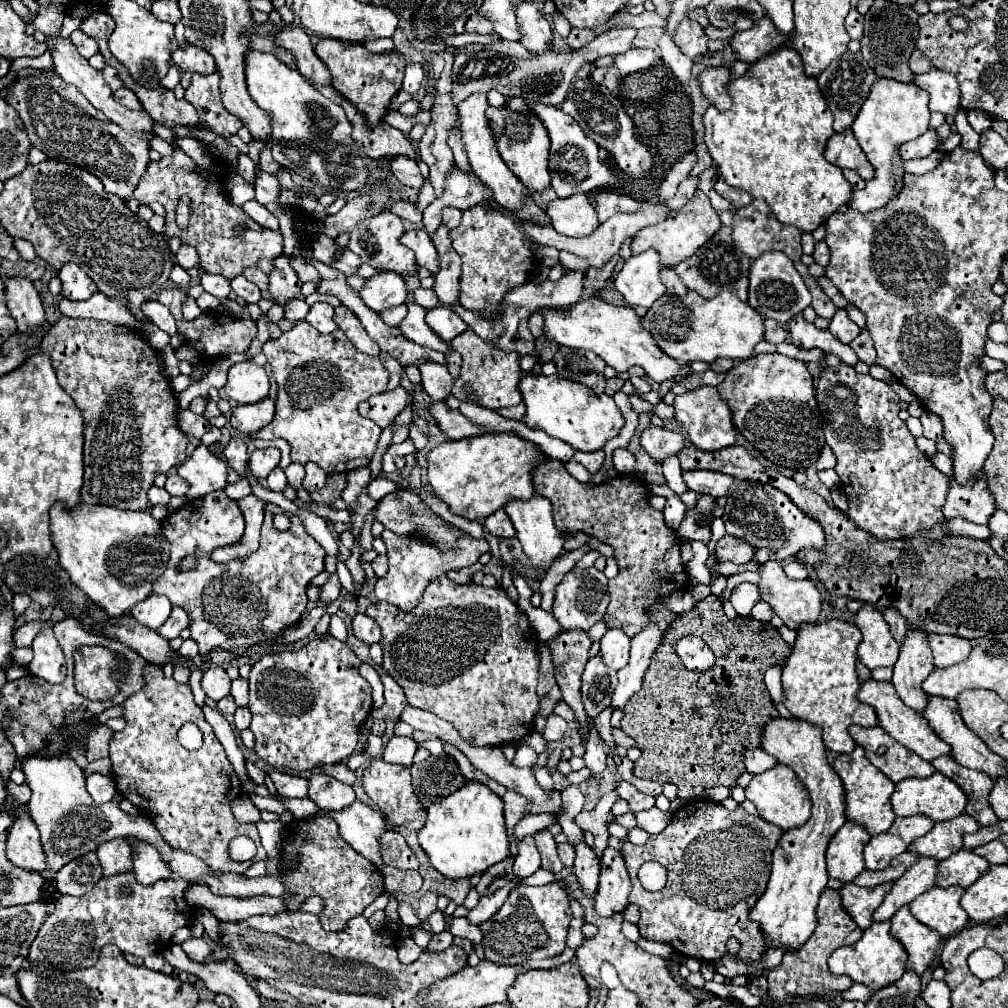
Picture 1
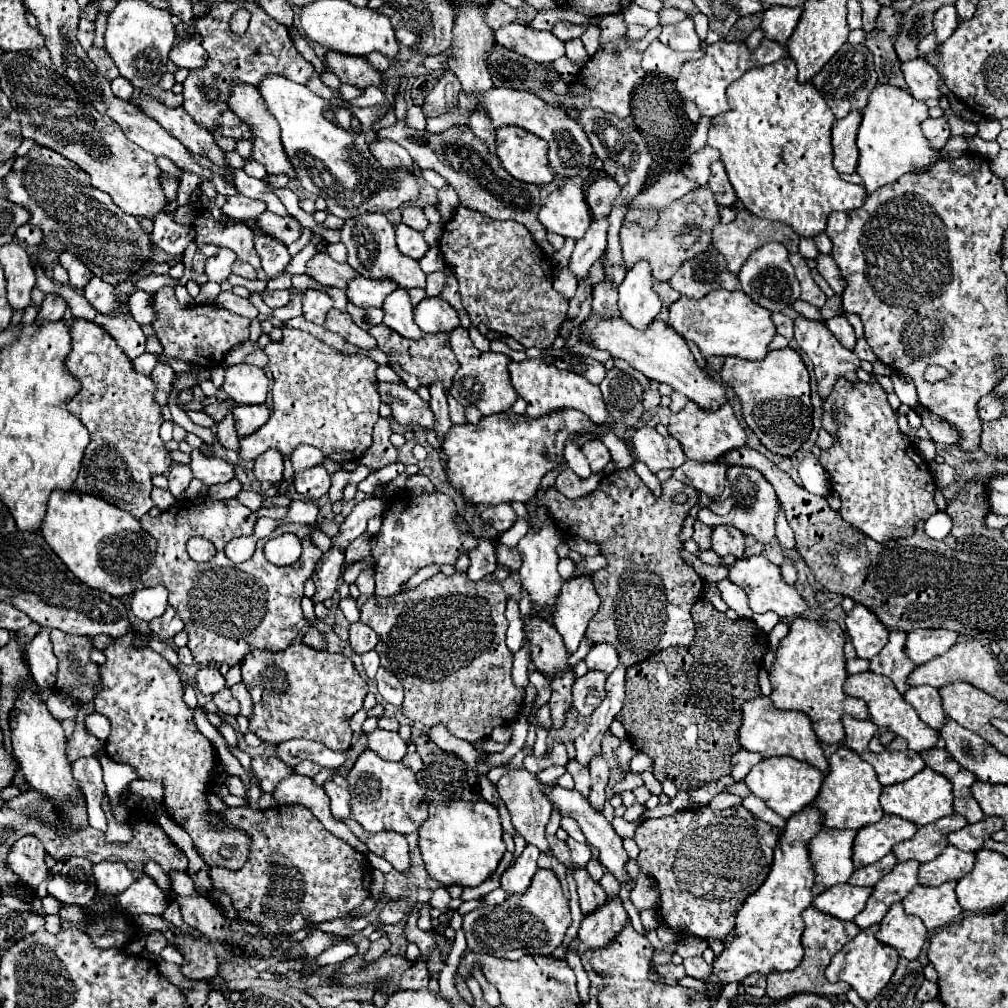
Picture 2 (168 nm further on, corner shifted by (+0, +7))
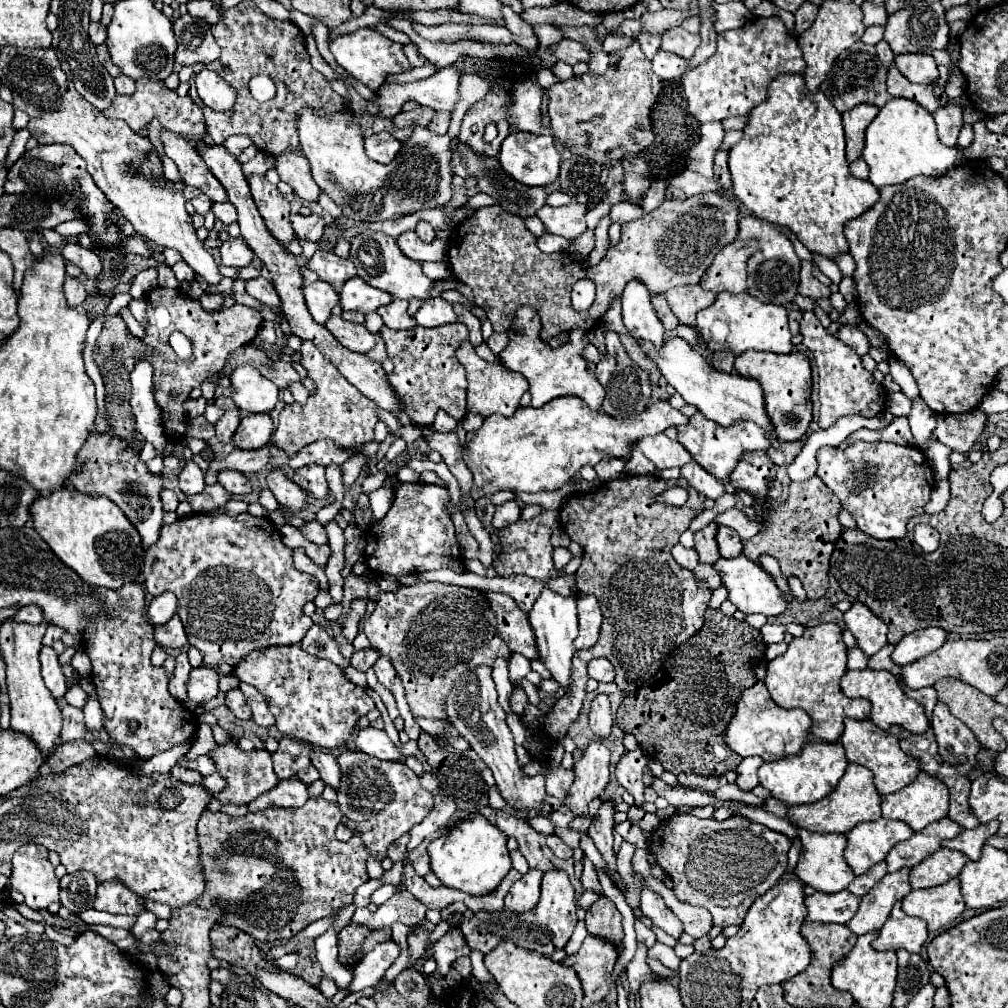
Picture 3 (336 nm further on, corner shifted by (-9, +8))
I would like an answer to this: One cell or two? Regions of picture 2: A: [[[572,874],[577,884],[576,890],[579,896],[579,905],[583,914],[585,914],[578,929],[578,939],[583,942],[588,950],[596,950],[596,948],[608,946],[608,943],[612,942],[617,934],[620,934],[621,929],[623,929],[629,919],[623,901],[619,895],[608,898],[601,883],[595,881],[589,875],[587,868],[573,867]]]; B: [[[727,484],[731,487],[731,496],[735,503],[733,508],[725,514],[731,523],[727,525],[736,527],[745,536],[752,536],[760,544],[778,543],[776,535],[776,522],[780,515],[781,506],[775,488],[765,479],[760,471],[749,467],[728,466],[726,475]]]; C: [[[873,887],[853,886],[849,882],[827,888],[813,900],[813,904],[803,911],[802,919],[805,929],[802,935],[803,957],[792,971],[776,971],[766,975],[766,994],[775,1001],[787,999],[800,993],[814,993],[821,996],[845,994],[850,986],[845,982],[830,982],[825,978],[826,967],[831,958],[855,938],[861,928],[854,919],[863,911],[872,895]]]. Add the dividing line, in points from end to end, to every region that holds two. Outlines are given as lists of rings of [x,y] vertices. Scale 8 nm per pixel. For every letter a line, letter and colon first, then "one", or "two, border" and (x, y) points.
A: two, border (607, 897), (595, 910), (585, 914)
B: one
C: two, border (811, 904), (818, 910), (843, 920), (853, 921)

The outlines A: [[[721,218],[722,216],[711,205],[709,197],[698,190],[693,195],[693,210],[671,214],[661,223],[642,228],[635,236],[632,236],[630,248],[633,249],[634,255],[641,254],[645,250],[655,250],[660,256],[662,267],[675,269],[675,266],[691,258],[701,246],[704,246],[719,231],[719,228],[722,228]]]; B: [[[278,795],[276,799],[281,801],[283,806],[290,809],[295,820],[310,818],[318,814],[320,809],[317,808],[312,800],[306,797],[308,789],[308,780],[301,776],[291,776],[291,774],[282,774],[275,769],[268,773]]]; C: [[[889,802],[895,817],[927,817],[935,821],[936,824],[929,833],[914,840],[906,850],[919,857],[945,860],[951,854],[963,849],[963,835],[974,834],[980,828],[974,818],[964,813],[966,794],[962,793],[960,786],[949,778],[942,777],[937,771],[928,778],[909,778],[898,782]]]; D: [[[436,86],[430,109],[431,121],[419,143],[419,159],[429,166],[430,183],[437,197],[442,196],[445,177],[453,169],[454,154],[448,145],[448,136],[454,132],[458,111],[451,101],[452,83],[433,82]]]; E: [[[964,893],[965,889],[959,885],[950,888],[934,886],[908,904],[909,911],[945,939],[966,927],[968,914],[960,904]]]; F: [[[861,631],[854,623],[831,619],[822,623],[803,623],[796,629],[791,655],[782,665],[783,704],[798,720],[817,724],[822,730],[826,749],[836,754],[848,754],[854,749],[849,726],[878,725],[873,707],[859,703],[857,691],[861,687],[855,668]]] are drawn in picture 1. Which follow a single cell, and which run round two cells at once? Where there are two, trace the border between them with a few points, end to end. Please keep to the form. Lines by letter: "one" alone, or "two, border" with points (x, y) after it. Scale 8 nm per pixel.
A: one
B: two, border (278, 794), (284, 797), (305, 797)
C: two, border (963, 813), (950, 819), (935, 822)
D: one
E: one
F: one

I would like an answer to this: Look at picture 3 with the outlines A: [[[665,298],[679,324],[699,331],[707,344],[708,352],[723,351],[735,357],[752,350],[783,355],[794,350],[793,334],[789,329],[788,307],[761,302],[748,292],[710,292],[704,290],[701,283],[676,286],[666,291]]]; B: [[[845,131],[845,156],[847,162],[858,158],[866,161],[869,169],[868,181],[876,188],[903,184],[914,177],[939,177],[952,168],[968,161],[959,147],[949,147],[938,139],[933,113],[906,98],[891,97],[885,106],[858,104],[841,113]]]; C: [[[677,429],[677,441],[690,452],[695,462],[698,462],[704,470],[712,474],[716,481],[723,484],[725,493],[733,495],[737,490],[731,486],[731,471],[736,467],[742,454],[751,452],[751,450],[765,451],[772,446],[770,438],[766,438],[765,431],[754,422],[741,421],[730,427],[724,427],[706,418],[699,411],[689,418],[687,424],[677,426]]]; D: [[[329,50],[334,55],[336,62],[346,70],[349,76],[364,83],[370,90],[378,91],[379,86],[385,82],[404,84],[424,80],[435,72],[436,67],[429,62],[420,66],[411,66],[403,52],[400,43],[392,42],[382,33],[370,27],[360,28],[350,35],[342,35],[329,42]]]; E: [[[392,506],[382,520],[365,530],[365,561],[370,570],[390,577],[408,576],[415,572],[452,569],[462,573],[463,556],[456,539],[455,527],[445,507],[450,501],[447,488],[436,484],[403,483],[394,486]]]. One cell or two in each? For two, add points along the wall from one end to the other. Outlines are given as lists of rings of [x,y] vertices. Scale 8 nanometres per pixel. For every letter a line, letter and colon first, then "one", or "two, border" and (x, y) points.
A: two, border (717, 293), (714, 301), (695, 315), (697, 330)
B: two, border (880, 108), (864, 132), (864, 145), (861, 156)
C: one
D: two, border (412, 67), (404, 72), (390, 75), (385, 81)
E: one

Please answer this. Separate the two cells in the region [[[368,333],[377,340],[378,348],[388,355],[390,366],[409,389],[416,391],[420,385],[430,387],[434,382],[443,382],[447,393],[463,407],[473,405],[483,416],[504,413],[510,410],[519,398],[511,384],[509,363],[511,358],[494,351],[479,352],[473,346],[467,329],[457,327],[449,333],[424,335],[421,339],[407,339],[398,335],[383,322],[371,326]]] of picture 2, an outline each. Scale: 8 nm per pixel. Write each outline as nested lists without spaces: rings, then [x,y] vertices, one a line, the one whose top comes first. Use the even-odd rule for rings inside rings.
[[[383,322],[371,326],[368,333],[377,340],[378,348],[388,355],[390,366],[409,389],[416,391],[420,385],[430,387],[434,382],[443,382],[447,391],[451,388],[453,376],[460,364],[449,346],[448,333],[424,335],[417,340],[407,339],[386,327]]]
[[[464,327],[453,329],[453,331],[448,333],[448,336],[449,346],[453,350],[454,355],[456,355],[460,367],[453,376],[451,388],[447,393],[452,395],[463,407],[471,405],[477,407],[483,413],[483,416],[491,416],[510,410],[519,398],[519,394],[515,391],[513,384],[511,384],[508,370],[511,358],[503,353],[491,350],[479,352],[477,347],[473,346],[473,340]]]

